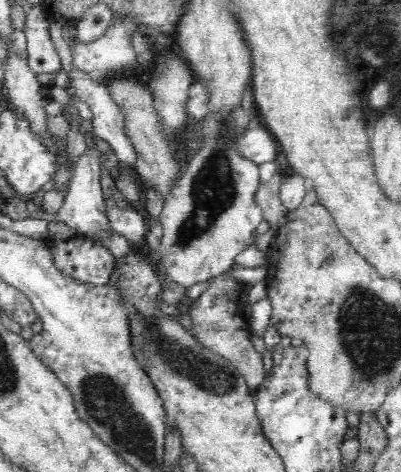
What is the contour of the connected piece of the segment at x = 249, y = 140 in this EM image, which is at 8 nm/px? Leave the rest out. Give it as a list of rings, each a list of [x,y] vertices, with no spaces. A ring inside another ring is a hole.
[[[257,123],[257,128],[248,130],[238,139],[238,151],[257,165],[275,161],[279,149],[278,139],[260,123]]]

